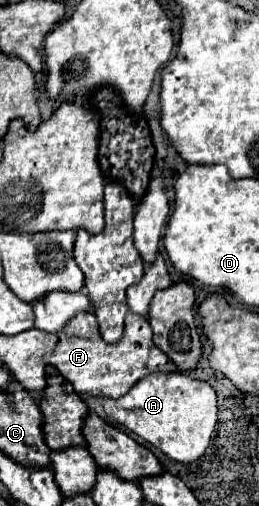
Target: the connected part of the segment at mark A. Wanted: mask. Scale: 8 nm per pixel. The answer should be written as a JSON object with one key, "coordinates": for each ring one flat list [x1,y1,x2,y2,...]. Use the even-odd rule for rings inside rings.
{"coordinates":[[181,371,151,373,137,381,121,399,105,399,103,407,109,419,127,427,179,463,197,461,205,453,217,423,215,389]]}

